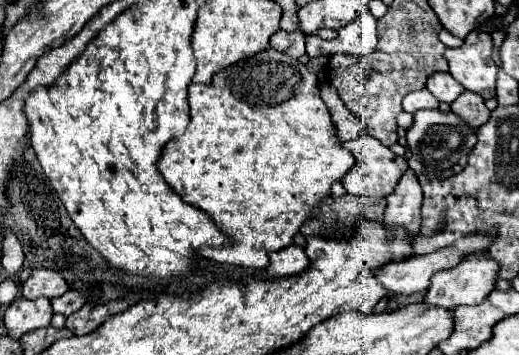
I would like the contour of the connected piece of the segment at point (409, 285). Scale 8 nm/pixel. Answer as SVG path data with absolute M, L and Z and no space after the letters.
M488 230L486 234L470 234L470 238L462 238L462 242L454 242L454 246L448 246L446 250L436 250L434 254L422 254L422 256L410 256L402 262L392 262L390 266L382 266L376 272L376 278L390 290L390 294L414 294L414 292L424 292L430 286L430 278L440 272L440 270L450 270L458 266L458 262L472 252L486 250L490 246L490 238L494 238L494 230Z

